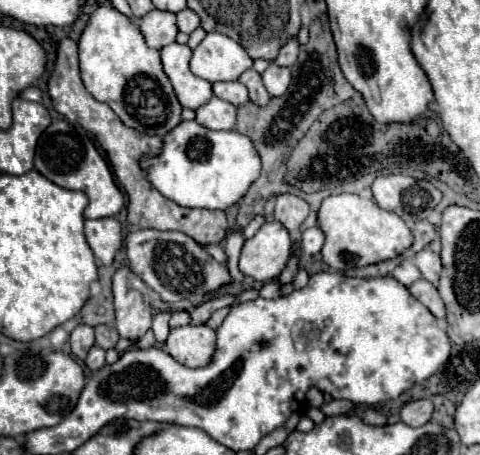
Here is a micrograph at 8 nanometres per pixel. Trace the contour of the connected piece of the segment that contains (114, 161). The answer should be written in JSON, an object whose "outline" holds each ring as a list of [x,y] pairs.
{"outline":[[[62,39],[58,43],[58,53],[54,61],[54,69],[48,79],[48,95],[52,99],[54,109],[59,112],[69,123],[80,123],[88,133],[96,137],[96,142],[105,151],[106,159],[118,179],[120,187],[128,195],[128,221],[136,229],[160,229],[160,231],[182,231],[200,245],[220,243],[226,235],[226,213],[224,211],[210,211],[210,209],[186,209],[176,205],[174,201],[162,197],[142,175],[140,157],[144,153],[156,155],[162,147],[162,139],[156,135],[146,135],[126,127],[118,115],[106,105],[96,101],[80,79],[78,69],[78,45],[74,39]]]}

